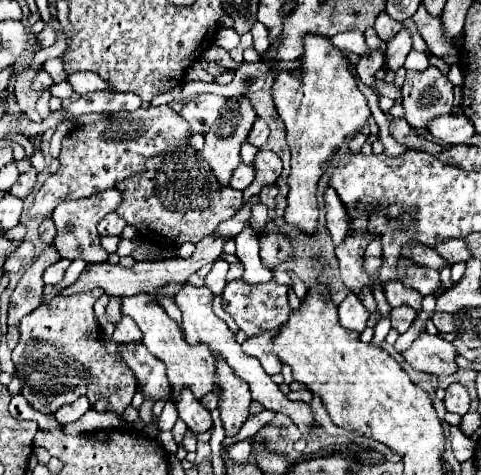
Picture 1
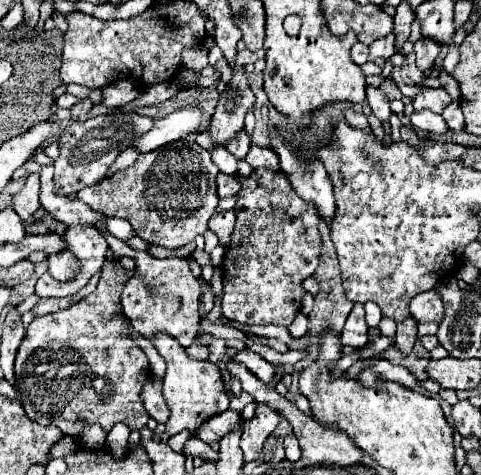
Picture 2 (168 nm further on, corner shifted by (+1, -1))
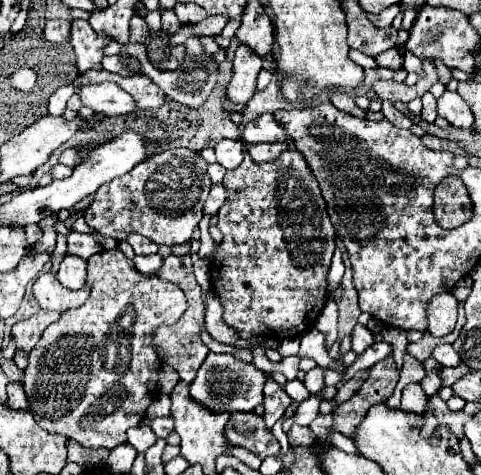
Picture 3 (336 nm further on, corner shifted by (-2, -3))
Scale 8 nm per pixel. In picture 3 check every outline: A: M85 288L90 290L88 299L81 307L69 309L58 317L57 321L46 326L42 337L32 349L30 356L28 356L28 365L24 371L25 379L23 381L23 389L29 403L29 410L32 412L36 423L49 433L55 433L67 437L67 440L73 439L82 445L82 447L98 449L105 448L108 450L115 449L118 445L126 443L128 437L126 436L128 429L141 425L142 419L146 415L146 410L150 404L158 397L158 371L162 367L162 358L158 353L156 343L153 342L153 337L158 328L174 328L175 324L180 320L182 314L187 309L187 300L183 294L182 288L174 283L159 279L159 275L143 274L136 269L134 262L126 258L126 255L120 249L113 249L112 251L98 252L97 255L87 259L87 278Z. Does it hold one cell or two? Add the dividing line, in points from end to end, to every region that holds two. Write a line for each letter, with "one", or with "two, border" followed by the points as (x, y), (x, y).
A: one

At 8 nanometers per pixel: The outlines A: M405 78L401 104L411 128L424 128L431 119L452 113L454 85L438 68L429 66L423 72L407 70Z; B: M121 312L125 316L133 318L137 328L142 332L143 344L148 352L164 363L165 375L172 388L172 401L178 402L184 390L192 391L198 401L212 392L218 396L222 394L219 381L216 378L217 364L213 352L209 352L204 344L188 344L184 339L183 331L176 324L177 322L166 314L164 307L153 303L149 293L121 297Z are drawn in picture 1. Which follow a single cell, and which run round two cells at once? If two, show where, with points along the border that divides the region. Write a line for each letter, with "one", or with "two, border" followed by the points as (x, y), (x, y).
A: one
B: one

